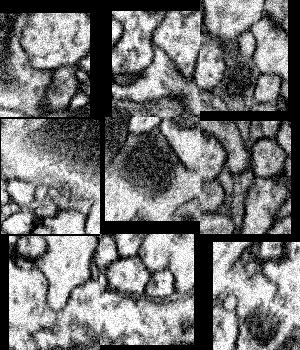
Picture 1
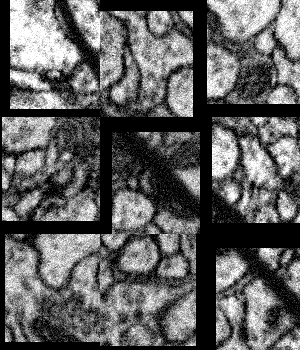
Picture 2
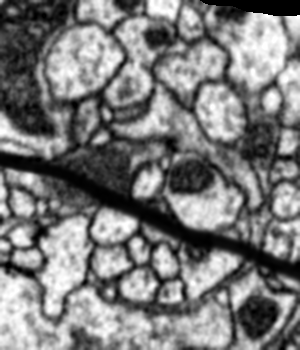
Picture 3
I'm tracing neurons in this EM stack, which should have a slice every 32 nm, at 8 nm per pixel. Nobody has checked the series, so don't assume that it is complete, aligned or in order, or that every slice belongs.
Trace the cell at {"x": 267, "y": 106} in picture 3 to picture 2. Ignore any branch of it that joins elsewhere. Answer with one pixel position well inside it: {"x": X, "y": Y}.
{"x": 265, "y": 43}

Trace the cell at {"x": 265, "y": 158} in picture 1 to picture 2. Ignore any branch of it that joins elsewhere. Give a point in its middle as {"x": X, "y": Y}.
{"x": 288, "y": 156}

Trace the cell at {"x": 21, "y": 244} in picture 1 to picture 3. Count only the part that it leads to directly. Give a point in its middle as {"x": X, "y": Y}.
{"x": 29, "y": 261}

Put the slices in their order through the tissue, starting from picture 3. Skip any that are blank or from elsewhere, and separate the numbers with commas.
3, 1, 2

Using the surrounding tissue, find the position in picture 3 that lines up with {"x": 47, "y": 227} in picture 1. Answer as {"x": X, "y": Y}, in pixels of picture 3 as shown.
{"x": 50, "y": 237}

